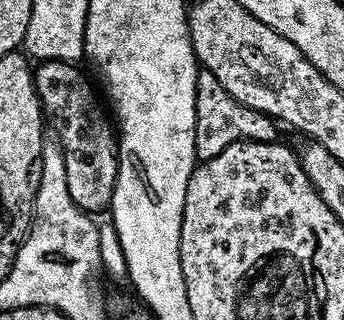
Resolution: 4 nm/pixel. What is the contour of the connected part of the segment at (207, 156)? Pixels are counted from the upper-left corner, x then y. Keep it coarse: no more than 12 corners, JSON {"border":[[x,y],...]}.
{"border":[[197,73],[197,163],[235,142],[277,141],[277,119]]}

